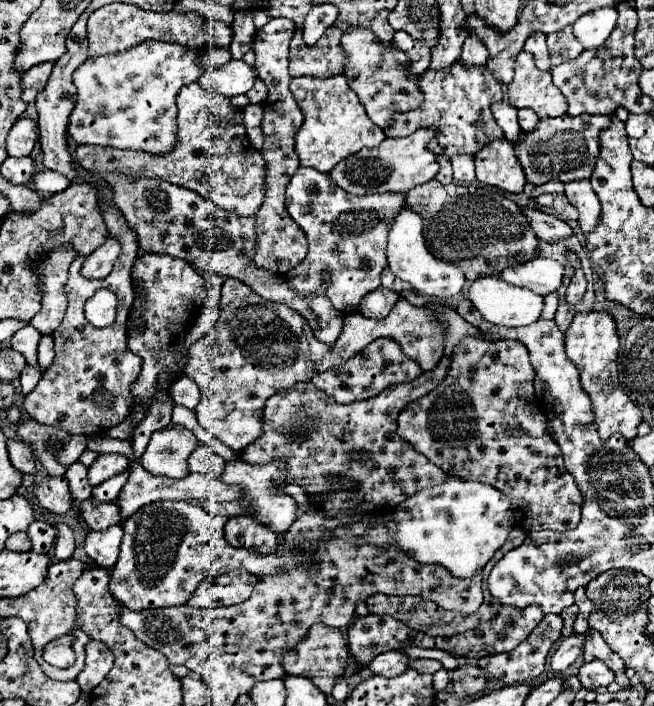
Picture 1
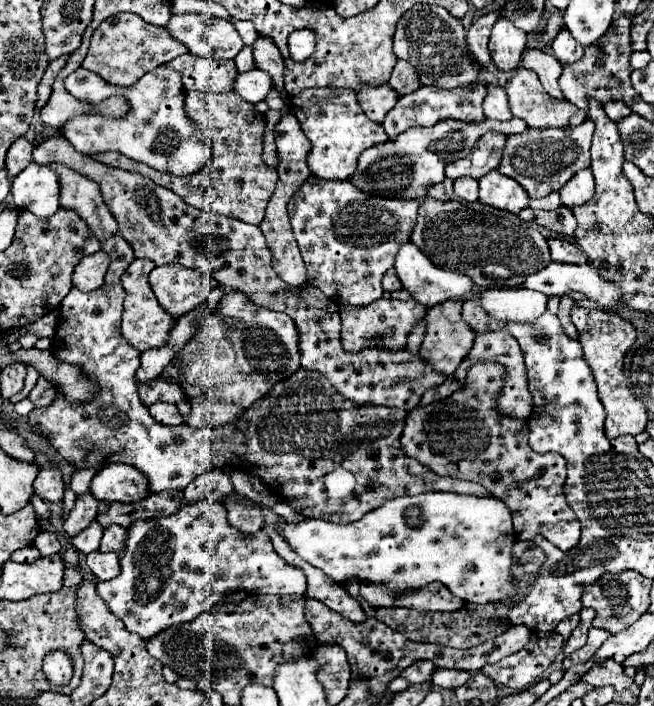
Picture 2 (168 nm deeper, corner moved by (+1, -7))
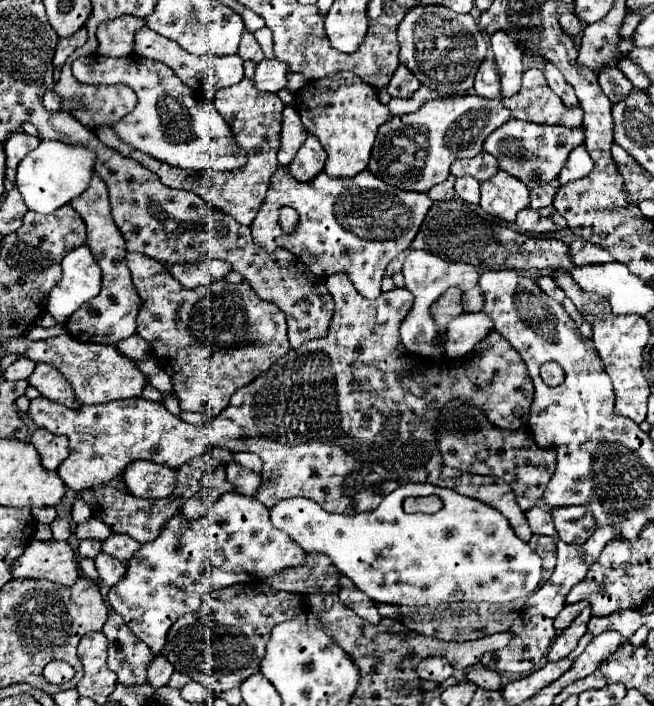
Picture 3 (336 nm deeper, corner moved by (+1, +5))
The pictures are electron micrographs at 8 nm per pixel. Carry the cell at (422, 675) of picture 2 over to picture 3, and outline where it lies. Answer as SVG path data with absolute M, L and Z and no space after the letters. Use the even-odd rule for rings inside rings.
M426 658L416 666L416 672L422 680L444 682L454 674L454 668L448 664L446 658Z

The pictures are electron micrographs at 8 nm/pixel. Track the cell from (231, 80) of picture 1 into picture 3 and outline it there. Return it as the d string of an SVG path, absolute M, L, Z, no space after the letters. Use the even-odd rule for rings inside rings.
M264 58L262 62L256 64L254 86L262 92L278 92L286 86L286 76L288 76L286 64L278 62L278 60Z

